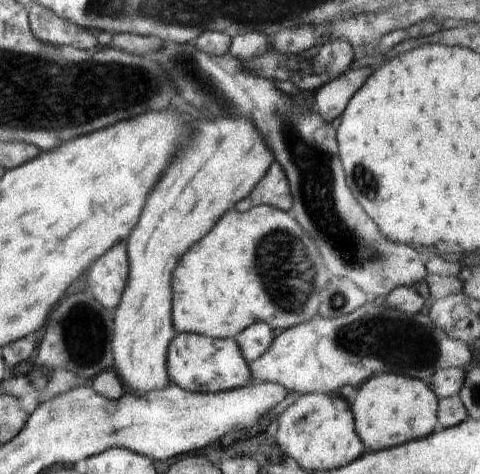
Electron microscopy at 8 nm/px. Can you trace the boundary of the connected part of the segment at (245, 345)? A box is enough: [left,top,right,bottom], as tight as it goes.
[235,322,275,363]

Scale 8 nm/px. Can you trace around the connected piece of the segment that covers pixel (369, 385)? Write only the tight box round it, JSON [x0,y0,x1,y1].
[350,373,439,450]

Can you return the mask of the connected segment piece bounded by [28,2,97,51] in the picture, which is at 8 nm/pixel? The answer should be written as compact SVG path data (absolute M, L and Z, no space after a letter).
M40 3L31 4L28 16L34 36L42 42L91 51L97 44L97 38L90 34L87 28L82 28L70 20L56 16L55 12Z

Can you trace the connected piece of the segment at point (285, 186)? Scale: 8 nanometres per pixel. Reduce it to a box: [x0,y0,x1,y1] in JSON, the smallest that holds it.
[234,161,292,212]

